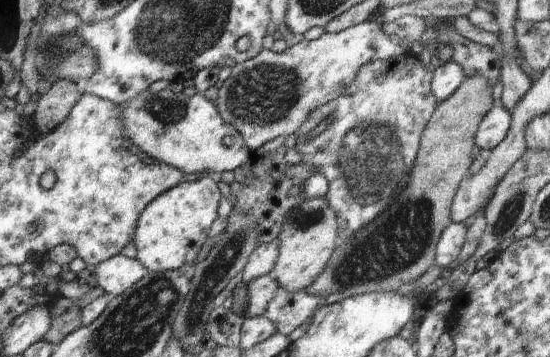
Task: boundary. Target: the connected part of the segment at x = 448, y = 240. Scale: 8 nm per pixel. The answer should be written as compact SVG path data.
M452 222L440 235L435 250L435 265L443 270L450 270L458 258L467 239L467 228L463 223Z

